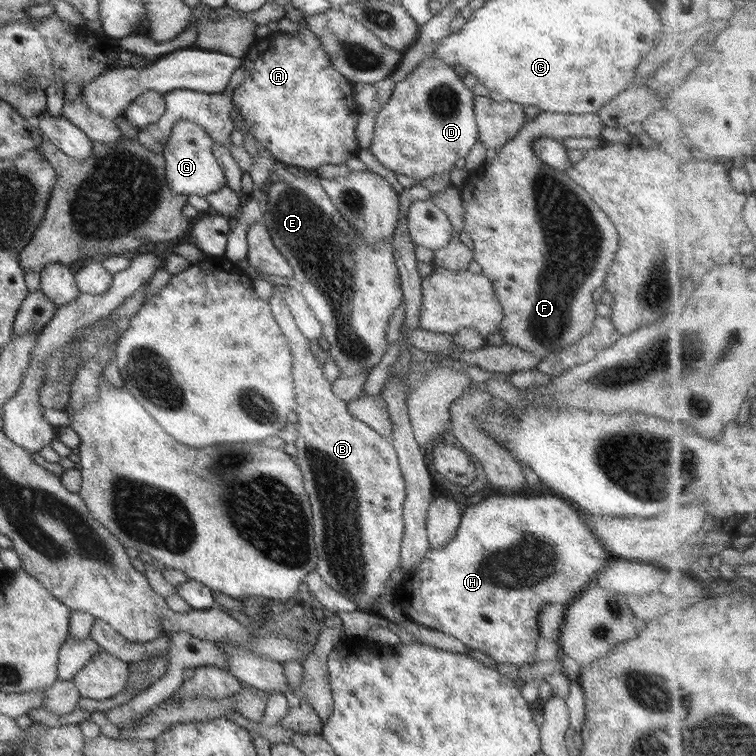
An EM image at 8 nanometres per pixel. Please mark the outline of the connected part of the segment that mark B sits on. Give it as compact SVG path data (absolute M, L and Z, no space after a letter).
M273 293L269 303L275 321L289 340L292 354L292 376L297 392L293 409L299 418L294 461L302 473L304 489L310 499L313 539L318 555L316 571L332 590L351 600L357 610L378 614L374 604L387 592L387 582L400 566L400 547L405 533L403 504L407 491L397 452L390 440L354 418L347 404L332 392L331 383L322 375L321 364L311 353L311 341L297 327L284 296Z

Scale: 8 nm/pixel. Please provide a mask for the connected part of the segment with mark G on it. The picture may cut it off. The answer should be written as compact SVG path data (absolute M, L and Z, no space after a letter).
M178 120L166 141L162 155L165 160L167 186L172 192L206 197L227 184L221 166L213 155L213 140L206 137L205 128L191 120Z

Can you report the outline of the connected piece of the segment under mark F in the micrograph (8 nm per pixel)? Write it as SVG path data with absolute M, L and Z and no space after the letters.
M541 111L532 121L527 121L510 142L497 150L496 158L490 164L483 162L469 172L467 180L459 188L464 210L463 230L474 243L473 260L482 267L481 274L492 283L503 308L499 332L506 343L538 358L568 349L593 329L597 313L592 294L596 288L605 285L608 266L614 260L614 250L618 248L618 232L590 195L567 172L548 166L534 154L531 142L540 137L561 141L580 137L596 141L601 139L604 126L603 120L594 113Z

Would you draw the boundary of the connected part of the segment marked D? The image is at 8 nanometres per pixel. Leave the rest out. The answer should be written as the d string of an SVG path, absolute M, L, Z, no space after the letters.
M428 58L392 89L390 100L384 104L376 115L375 133L368 150L378 159L378 162L392 170L397 175L415 178L418 182L430 178L433 174L450 173L454 162L464 158L470 149L478 142L478 127L473 111L475 95L464 84L453 67L441 62L438 58Z

